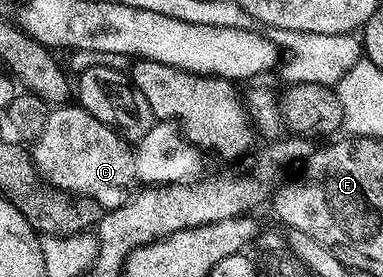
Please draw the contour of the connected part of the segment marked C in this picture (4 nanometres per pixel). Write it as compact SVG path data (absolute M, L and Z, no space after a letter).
M79 104L55 107L46 120L46 128L42 128L42 136L31 143L30 153L45 182L94 200L105 211L126 204L138 192L133 147L119 130L94 120Z

